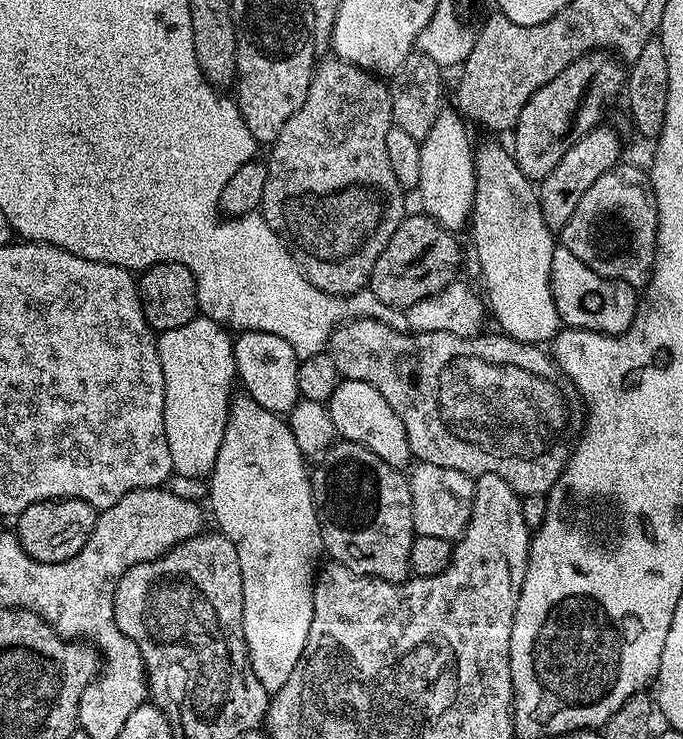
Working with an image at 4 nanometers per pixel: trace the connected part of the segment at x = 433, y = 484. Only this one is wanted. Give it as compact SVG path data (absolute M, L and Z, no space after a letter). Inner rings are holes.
M417 463L415 467L411 469L408 476L408 485L416 535L446 538L453 542L459 540L465 526L468 525L468 519L472 516L472 503L476 489L473 477L465 472L450 470L446 466Z

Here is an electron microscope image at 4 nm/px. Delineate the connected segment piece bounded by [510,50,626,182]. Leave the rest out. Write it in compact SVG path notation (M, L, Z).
M597 50L578 58L570 66L566 66L566 70L562 70L562 74L558 74L558 78L546 82L546 86L539 88L530 98L530 102L526 102L526 106L522 106L522 114L518 114L518 122L511 133L513 136L510 151L515 156L522 174L526 174L526 178L533 182L544 180L546 174L550 174L550 170L554 170L554 166L558 166L558 162L562 162L562 154L566 154L566 150L570 150L570 146L574 142L581 140L591 128L595 128L601 123L600 111L619 92L621 95L625 84L625 65L613 53L607 50Z

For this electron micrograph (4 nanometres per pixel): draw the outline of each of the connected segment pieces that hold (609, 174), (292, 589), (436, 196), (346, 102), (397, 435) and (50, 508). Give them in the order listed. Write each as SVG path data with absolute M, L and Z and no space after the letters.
M617 162L613 168L606 170L586 194L582 194L582 202L570 214L570 222L558 233L559 243L578 262L590 266L600 276L608 280L621 280L624 284L631 284L633 288L640 290L647 285L652 270L652 263L656 257L656 235L658 234L658 210L656 209L656 195L652 192L652 181L649 173L632 164Z
M240 394L228 405L228 421L226 422L226 434L222 434L222 446L218 446L218 458L212 467L212 475L208 480L207 503L212 504L210 516L216 519L215 527L223 532L230 542L236 545L238 550L238 566L242 566L242 630L244 641L248 647L248 661L254 670L254 678L262 682L262 686L270 694L275 694L286 686L290 674L294 674L294 666L298 666L298 658L302 658L302 650L306 650L306 638L310 638L310 622L314 618L314 586L316 585L316 573L321 567L324 543L320 537L320 523L316 517L316 499L312 497L312 481L310 468L306 463L304 451L294 442L292 425L283 415L266 410L258 406L247 394Z
M441 110L430 126L430 134L420 141L420 183L418 193L424 203L423 211L449 230L469 223L476 189L476 161L473 141L468 141L464 129L465 117L459 111Z
M331 59L317 63L302 106L270 145L266 190L258 211L287 244L311 284L331 296L347 298L371 281L378 254L386 250L386 242L404 221L406 189L398 182L386 150L386 134L394 127L389 85L357 64Z
M341 379L327 406L339 439L366 446L366 450L378 454L378 458L390 466L401 470L409 467L408 460L413 459L413 454L406 438L406 426L402 426L402 418L390 410L390 402L386 402L386 398L382 398L374 386L357 380Z
M43 500L26 506L20 515L15 517L14 534L20 540L22 550L38 562L57 564L74 558L86 546L90 534L96 525L97 509L91 508L81 500Z

